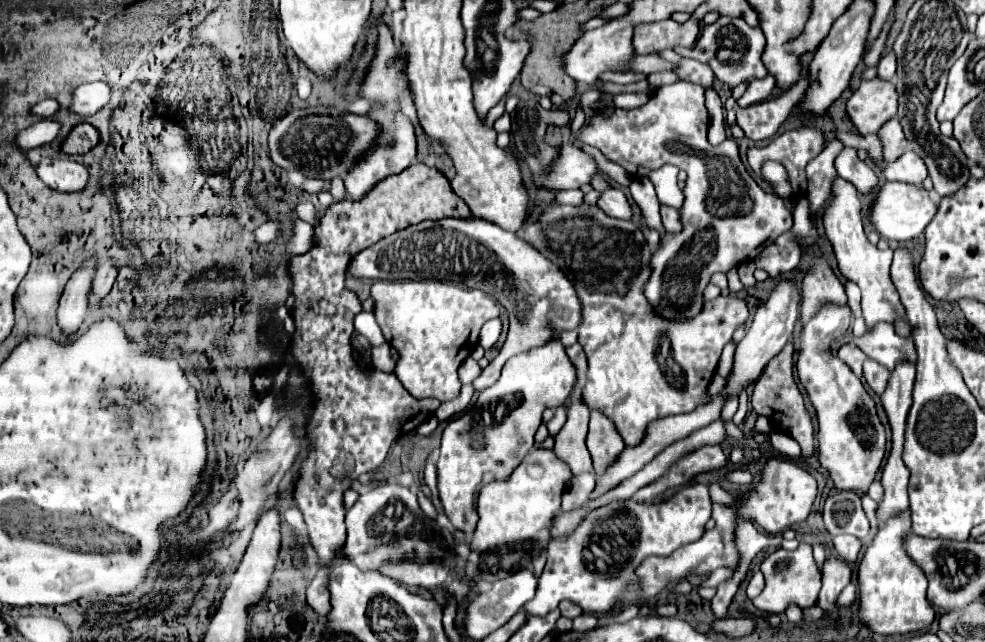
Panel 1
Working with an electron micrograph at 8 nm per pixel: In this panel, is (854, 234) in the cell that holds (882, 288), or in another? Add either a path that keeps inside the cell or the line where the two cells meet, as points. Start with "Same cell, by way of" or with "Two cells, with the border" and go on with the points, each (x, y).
Same cell, by way of (863, 263)

